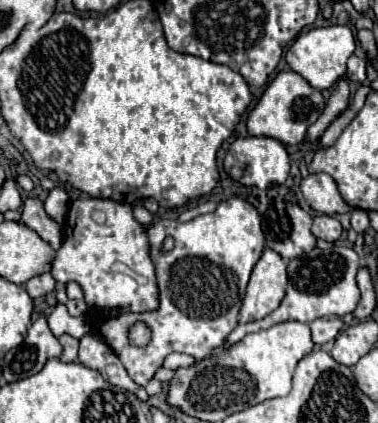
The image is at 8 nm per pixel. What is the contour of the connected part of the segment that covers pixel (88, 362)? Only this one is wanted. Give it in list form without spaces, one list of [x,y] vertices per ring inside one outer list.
[[[90,332],[84,334],[80,338],[80,350],[78,350],[78,362],[100,372],[104,376],[106,382],[114,384],[114,386],[120,386],[128,392],[134,392],[138,394],[138,398],[146,400],[148,394],[144,392],[142,386],[138,386],[126,372],[126,368],[120,364],[118,356],[102,342],[98,340],[96,336],[92,336]]]

